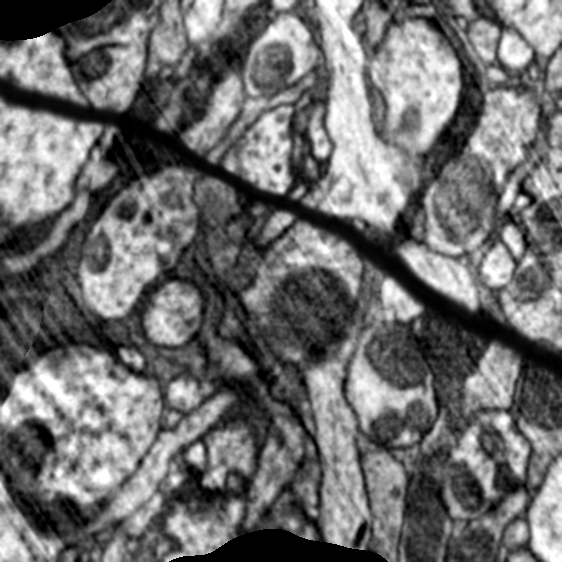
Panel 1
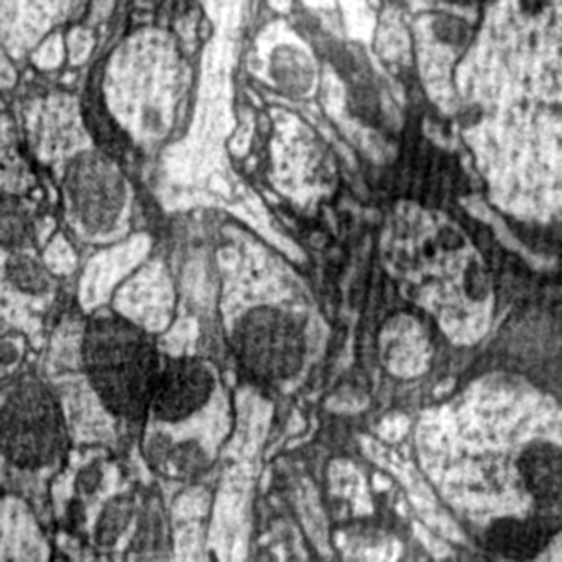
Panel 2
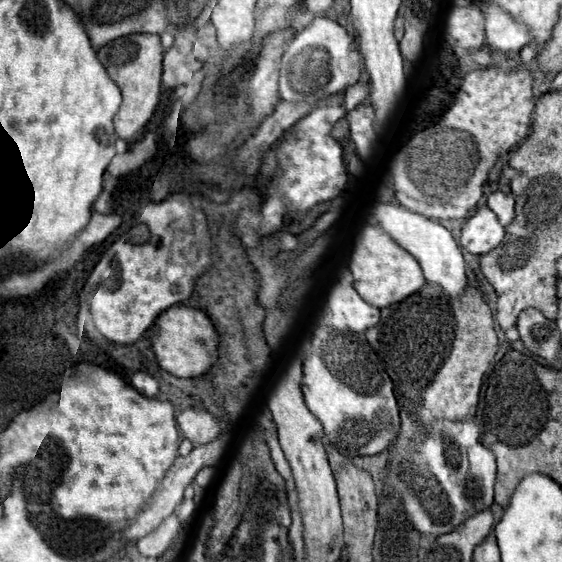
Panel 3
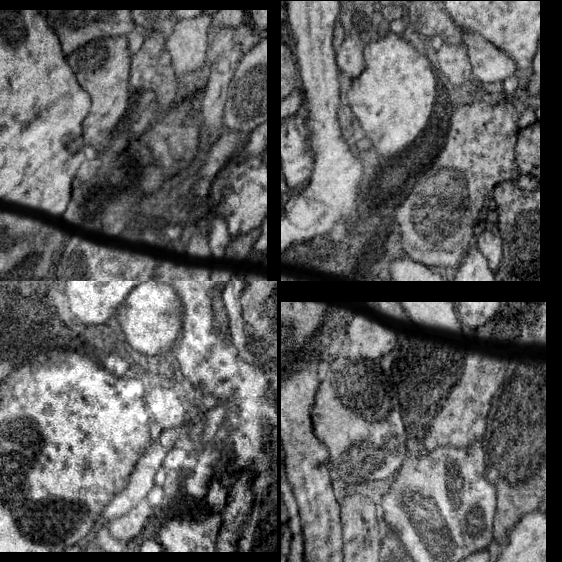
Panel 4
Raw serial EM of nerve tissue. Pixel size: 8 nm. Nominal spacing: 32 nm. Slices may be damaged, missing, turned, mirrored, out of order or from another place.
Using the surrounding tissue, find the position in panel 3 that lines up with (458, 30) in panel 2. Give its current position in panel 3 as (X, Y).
(114, 50)

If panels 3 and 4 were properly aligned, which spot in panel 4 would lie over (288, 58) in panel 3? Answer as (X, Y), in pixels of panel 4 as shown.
(233, 82)

